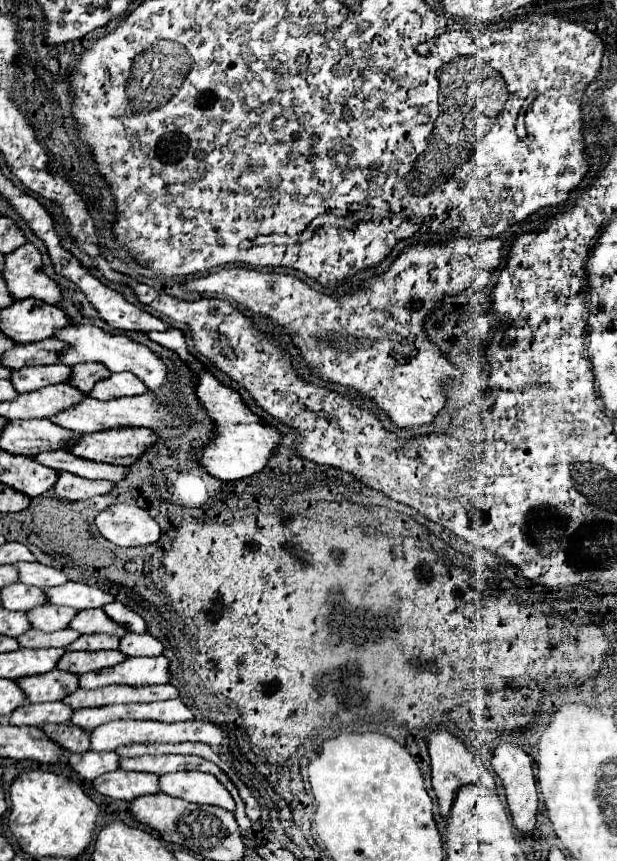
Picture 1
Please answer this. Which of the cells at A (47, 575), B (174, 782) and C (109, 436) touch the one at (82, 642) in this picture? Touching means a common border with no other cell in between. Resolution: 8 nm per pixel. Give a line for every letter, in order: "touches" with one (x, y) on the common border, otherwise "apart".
A: apart
B: apart
C: apart

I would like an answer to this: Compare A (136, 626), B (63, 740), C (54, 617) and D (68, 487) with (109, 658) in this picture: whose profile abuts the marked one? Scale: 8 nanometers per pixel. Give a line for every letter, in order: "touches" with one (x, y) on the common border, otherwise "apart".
A: apart
B: apart
C: apart
D: apart

